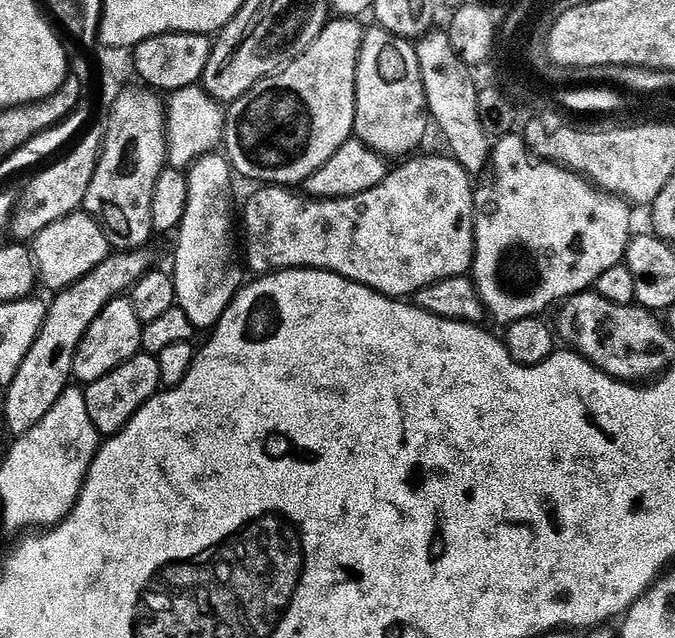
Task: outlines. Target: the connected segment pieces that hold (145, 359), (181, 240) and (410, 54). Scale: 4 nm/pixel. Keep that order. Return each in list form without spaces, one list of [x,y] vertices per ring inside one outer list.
[[[137,354],[83,389],[90,422],[94,422],[101,437],[115,436],[122,431],[130,418],[134,418],[134,414],[138,414],[138,410],[142,410],[142,406],[146,406],[146,402],[150,402],[150,398],[154,398],[157,392],[161,391],[160,363],[155,356]]]
[[[213,154],[196,161],[188,173],[188,197],[186,198],[186,214],[182,214],[182,222],[175,233],[176,257],[172,260],[170,275],[176,291],[176,307],[190,318],[190,322],[198,330],[211,330],[226,314],[230,302],[235,298],[246,280],[243,267],[236,265],[238,260],[238,244],[232,241],[232,180],[234,173],[227,155]]]
[[[372,26],[364,33],[364,41],[358,54],[358,70],[356,71],[356,117],[354,118],[354,136],[361,140],[370,150],[379,156],[408,158],[417,151],[415,149],[424,140],[430,129],[426,90],[422,86],[422,70],[418,62],[416,44],[404,40],[400,36],[390,34],[386,29]]]

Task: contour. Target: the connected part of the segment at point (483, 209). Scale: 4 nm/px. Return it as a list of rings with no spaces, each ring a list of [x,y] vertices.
[[[504,134],[493,143],[492,163],[488,178],[489,180],[481,188],[479,185],[474,192],[476,198],[476,256],[472,260],[471,275],[475,279],[476,289],[480,292],[485,313],[489,317],[493,316],[500,326],[513,324],[522,318],[540,316],[551,304],[559,305],[569,296],[589,291],[595,285],[598,277],[606,274],[606,270],[610,270],[610,266],[618,266],[627,257],[628,242],[634,235],[634,229],[632,229],[633,209],[628,201],[621,200],[619,196],[613,196],[611,192],[600,191],[591,180],[579,176],[577,172],[569,172],[567,168],[561,168],[555,162],[538,162],[537,157],[528,151],[528,144],[524,141],[523,135]]]

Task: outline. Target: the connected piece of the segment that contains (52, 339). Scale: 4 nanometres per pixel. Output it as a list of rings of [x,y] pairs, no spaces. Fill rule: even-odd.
[[[148,250],[134,252],[113,251],[90,274],[86,274],[69,288],[64,288],[51,297],[44,314],[42,330],[34,338],[34,346],[30,346],[30,354],[22,358],[22,366],[18,366],[18,374],[6,385],[6,432],[9,437],[24,436],[62,398],[62,394],[70,387],[73,379],[72,367],[78,354],[78,346],[90,330],[94,318],[102,314],[104,307],[112,300],[131,293],[134,285],[153,267],[152,256]]]

